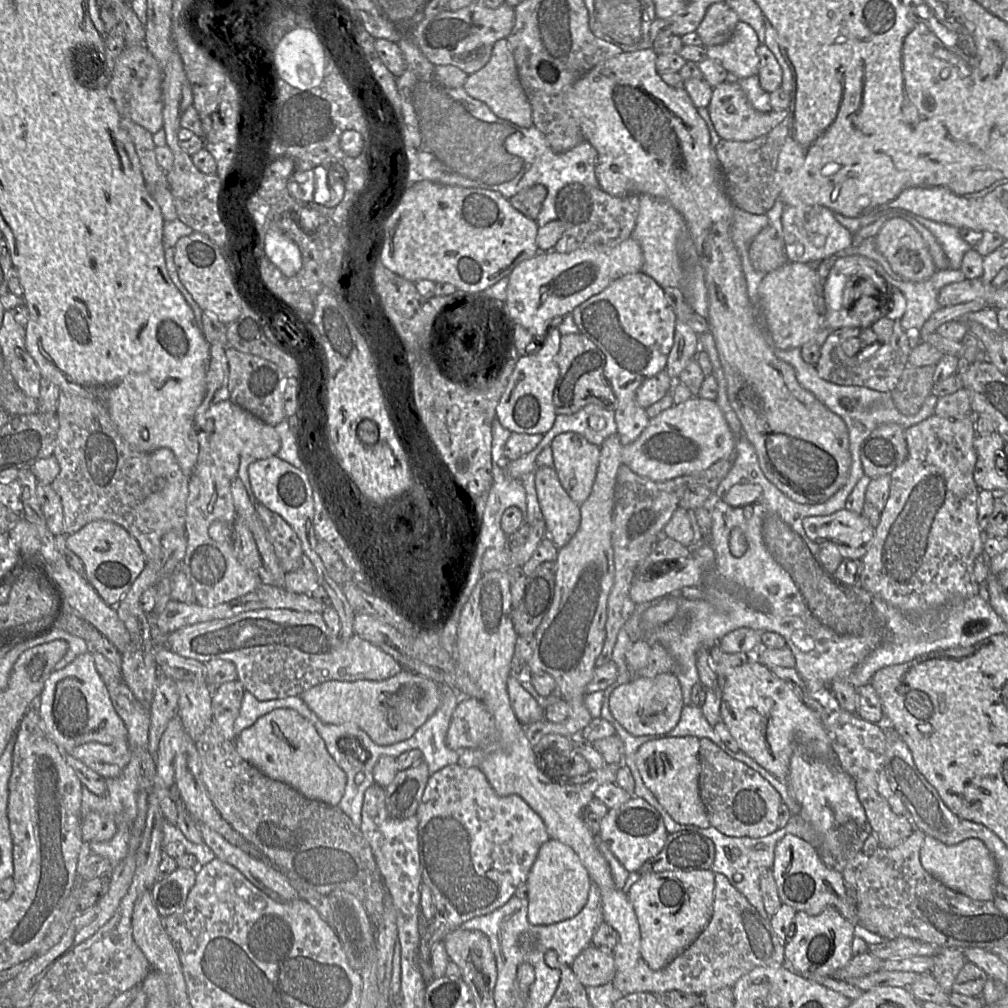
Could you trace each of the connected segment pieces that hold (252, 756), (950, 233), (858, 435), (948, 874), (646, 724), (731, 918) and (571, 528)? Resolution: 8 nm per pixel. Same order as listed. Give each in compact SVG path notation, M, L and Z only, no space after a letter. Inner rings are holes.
M279 708L259 717L234 740L238 754L271 779L284 782L309 799L338 805L347 776L328 752L315 727L298 712Z
M916 217L941 245L948 259L948 269L959 269L964 254L971 247L962 237L961 230L955 226Z
M800 348L786 350L775 349L774 353L776 357L793 366L797 380L803 388L810 391L829 410L843 419L849 431L851 456L860 456L861 444L879 425L892 422L906 429L934 414L938 397L933 394L925 398L915 414L905 416L895 407L889 392L879 392L862 386L842 386L823 380L819 377L815 365L806 363L803 360Z
M926 836L920 850L920 862L931 876L949 889L974 900L993 901L998 884L998 869L993 855L981 840L969 838L949 846Z
M662 673L653 678L635 677L612 691L608 705L614 720L633 736L671 731L678 724L684 708L681 686L674 673Z
M715 873L713 913L700 935L670 963L659 970L651 969L643 960L623 971L617 970L611 983L625 995L638 992L680 991L704 994L710 990L733 987L745 974L756 967L783 967L785 965L785 943L770 924L770 916L761 913L740 893L723 874Z
M539 466L533 476L547 536L561 548L571 540L580 526L579 505L572 501L562 487L553 468Z

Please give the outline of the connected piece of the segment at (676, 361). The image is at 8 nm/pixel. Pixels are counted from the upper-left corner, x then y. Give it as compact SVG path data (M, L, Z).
M677 319L675 324L673 345L667 357L665 372L673 380L677 380L679 374L694 358L700 349L699 335L683 321Z

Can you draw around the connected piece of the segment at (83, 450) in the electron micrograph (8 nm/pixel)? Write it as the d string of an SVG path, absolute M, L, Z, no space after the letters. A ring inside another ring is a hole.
M61 391L58 398L56 415L59 421L59 428L56 438L56 445L52 456L54 456L58 461L60 471L57 477L51 482L51 487L56 491L56 493L61 498L64 515L62 532L66 535L70 535L79 531L81 528L83 528L86 524L88 524L91 521L95 520L112 521L125 528L130 533L130 535L132 535L137 540L147 561L153 558L157 558L157 556L159 555L159 551L161 550L160 541L162 536L171 530L183 530L185 527L186 502L189 493L188 489L189 477L187 477L181 470L181 467L173 452L168 448L159 448L149 453L143 453L132 448L119 433L116 425L114 424L108 413L106 406L95 399L85 398L75 394ZM157 478L163 478L165 481L165 485L160 490L155 489L156 487L155 481Z

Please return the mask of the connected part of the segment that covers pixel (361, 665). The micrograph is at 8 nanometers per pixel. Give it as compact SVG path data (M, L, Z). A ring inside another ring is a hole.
M285 608L252 610L231 618L185 626L167 636L165 647L181 657L204 664L211 660L232 662L236 667L237 680L242 683L244 690L260 701L299 696L309 688L327 681L385 680L403 670L392 656L356 634L348 640L341 640L328 628L322 613Z

